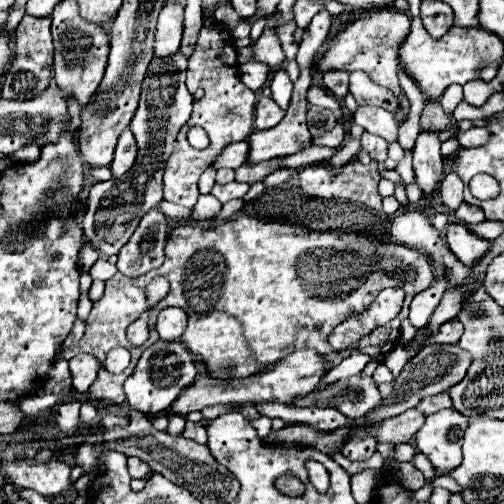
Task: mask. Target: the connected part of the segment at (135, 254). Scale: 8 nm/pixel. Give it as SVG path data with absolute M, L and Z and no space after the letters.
M152 208L140 220L136 232L118 254L118 270L128 276L138 276L158 268L165 260L164 246L170 234L168 218Z

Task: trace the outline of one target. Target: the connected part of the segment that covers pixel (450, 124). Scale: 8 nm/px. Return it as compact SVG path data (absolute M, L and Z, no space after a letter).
M434 100L424 102L420 124L422 124L422 130L426 126L428 132L436 132L436 134L450 132L452 138L458 138L458 132L460 132L456 120L444 112L444 108L442 108L440 102L434 102Z

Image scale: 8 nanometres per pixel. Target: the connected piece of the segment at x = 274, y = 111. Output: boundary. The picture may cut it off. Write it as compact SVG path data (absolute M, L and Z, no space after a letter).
M260 96L256 104L256 116L254 116L254 128L256 130L266 130L274 128L280 120L284 118L284 110L268 96Z

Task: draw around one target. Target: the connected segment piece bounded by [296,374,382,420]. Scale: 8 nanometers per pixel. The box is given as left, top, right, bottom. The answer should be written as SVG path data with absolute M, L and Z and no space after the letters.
M356 374L346 380L338 380L330 386L316 388L304 402L296 402L296 406L320 406L320 408L336 408L350 420L358 420L364 414L372 412L382 404L382 396L372 382L372 378L364 378Z

